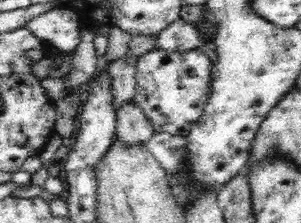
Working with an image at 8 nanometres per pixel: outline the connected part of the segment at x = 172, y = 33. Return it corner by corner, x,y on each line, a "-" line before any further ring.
180,17
173,21
156,36
155,49
158,50
183,52
194,48
199,48
210,58
212,63
211,71
215,76
219,69
217,69
217,53
214,41
202,41
198,30
184,21
184,19

